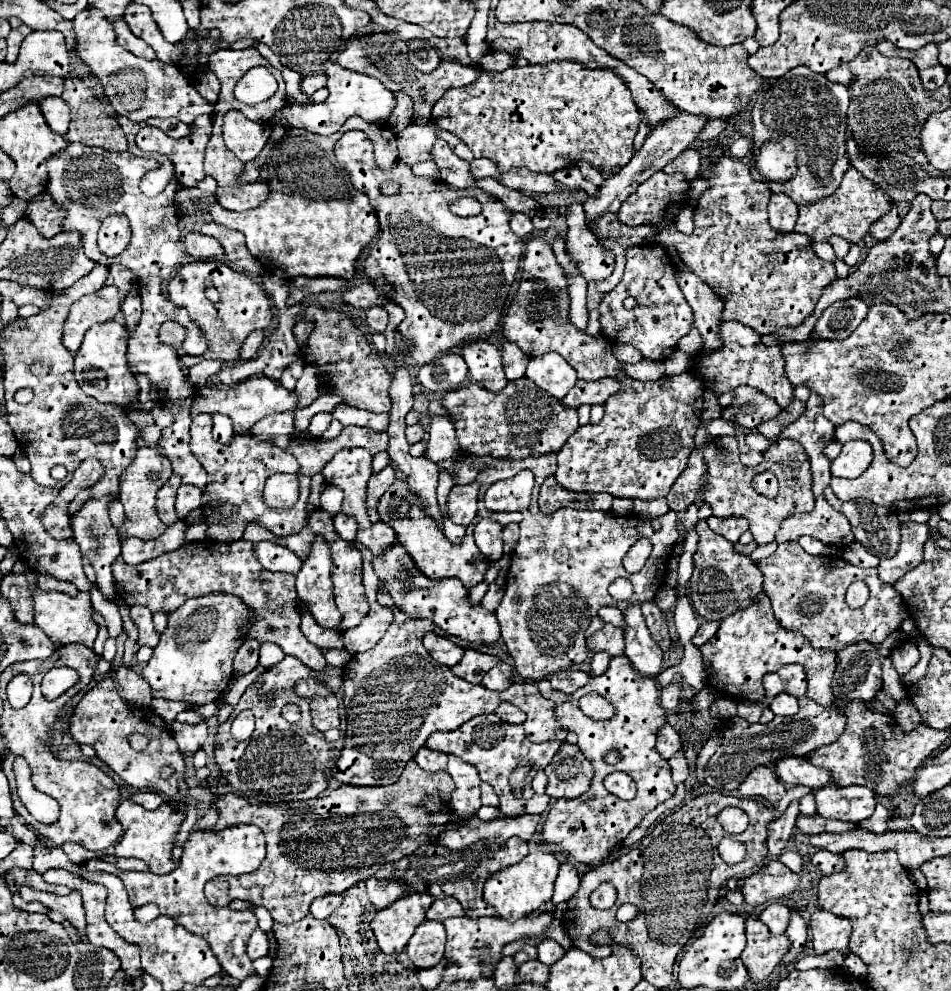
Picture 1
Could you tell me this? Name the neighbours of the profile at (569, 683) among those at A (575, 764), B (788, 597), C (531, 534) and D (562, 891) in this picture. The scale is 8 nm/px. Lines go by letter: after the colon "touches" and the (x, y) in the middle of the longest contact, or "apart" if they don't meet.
A: apart
B: apart
C: touches (558, 672)
D: apart

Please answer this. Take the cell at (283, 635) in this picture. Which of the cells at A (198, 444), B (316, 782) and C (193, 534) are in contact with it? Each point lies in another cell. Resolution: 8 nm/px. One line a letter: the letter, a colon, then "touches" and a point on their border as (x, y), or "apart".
A: touches (223, 541)
B: touches (302, 662)
C: touches (196, 540)

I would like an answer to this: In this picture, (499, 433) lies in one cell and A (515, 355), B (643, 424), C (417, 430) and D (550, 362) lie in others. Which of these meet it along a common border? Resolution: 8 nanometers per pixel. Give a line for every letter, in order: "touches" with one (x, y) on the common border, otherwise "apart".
A: touches (516, 379)
B: touches (567, 439)
C: apart
D: touches (542, 388)

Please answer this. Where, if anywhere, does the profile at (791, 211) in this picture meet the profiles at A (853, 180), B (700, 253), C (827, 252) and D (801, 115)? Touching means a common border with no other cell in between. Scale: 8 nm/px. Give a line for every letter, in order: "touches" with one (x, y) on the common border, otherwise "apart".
A: touches (796, 218)
B: touches (770, 223)
C: apart
D: touches (787, 196)

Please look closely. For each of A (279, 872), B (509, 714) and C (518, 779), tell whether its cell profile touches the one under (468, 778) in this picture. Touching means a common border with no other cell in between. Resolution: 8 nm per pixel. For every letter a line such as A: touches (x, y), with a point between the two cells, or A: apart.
A: touches (451, 797)
B: apart
C: apart

